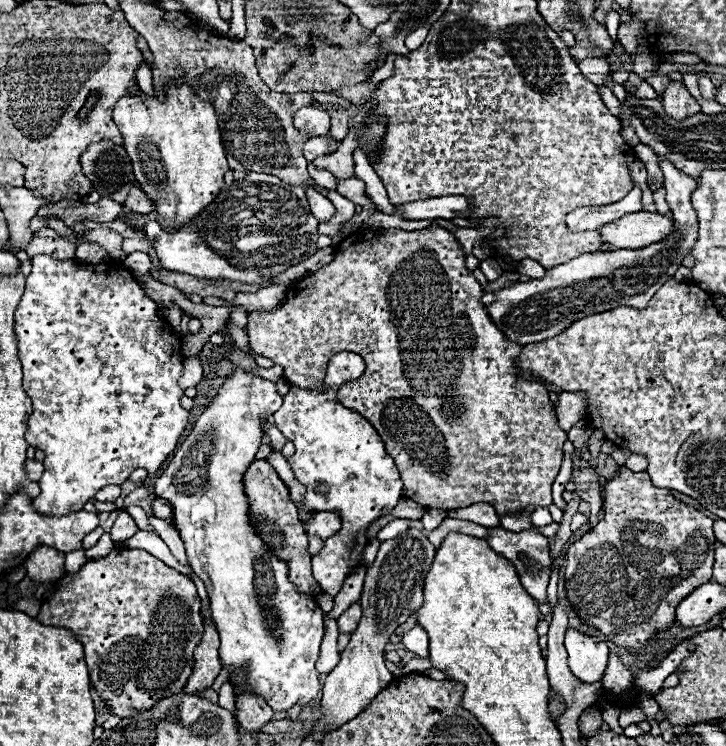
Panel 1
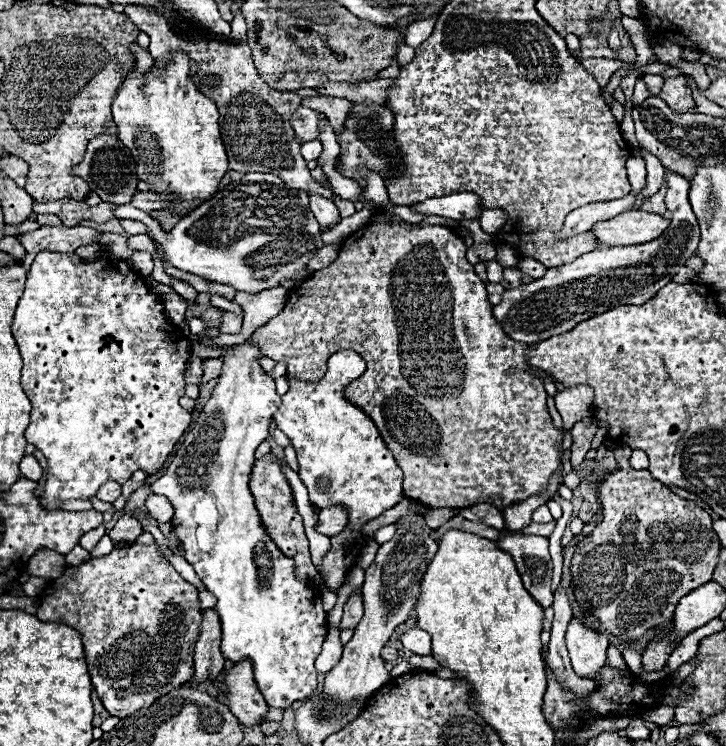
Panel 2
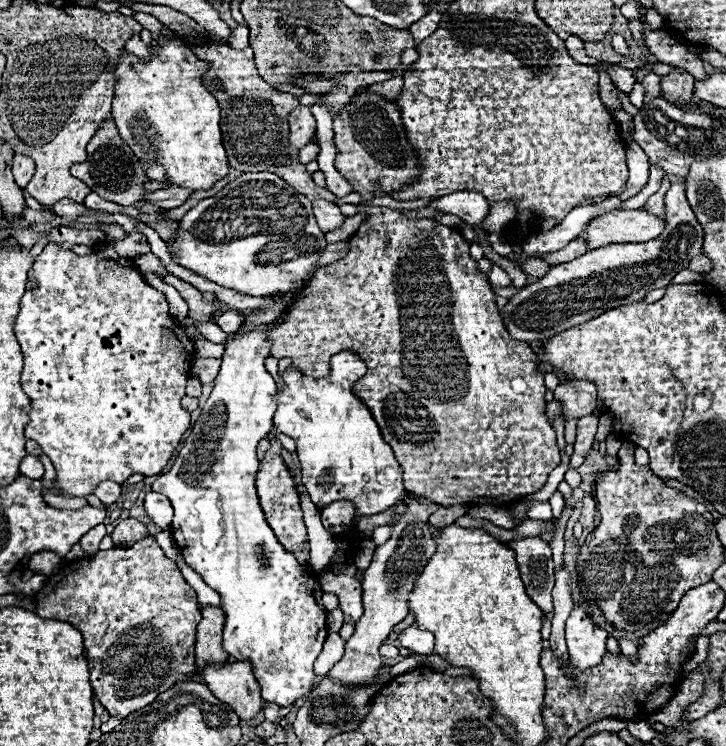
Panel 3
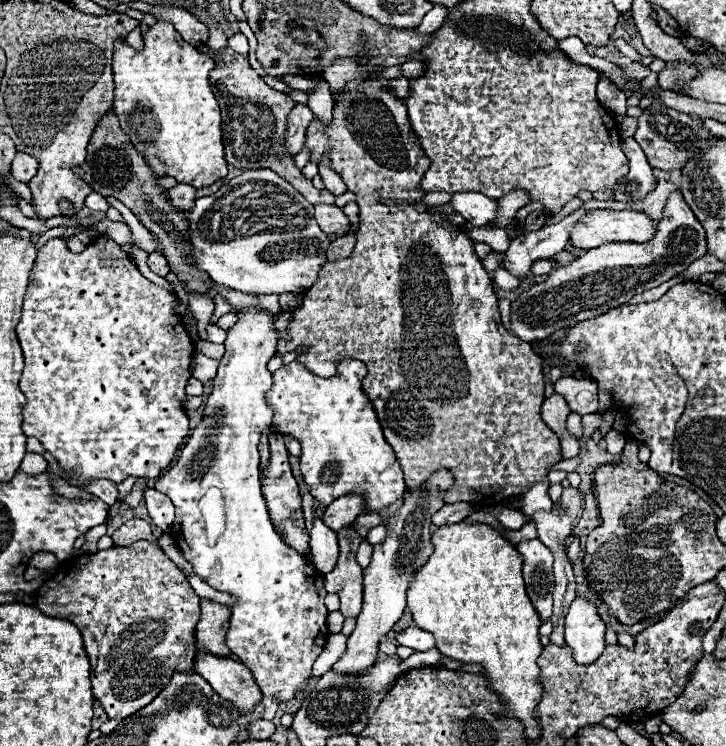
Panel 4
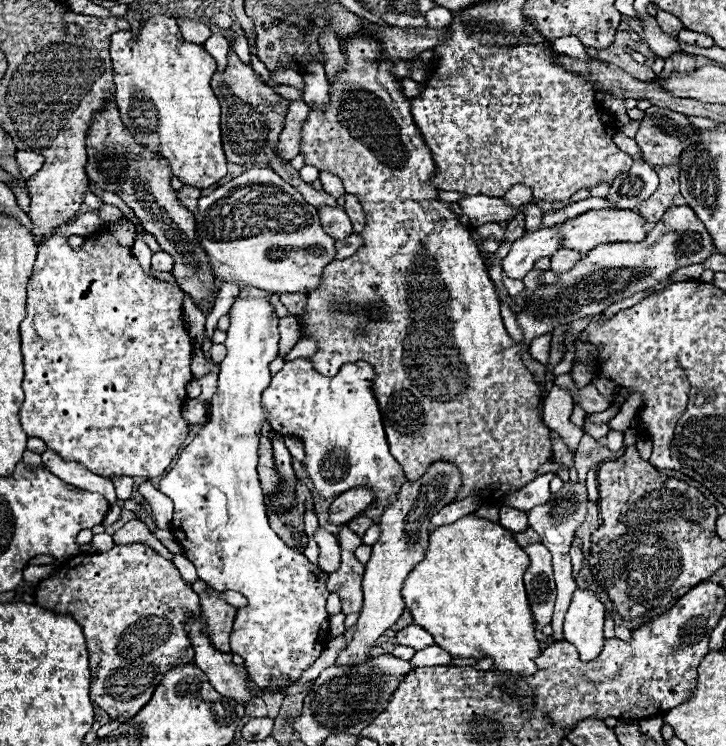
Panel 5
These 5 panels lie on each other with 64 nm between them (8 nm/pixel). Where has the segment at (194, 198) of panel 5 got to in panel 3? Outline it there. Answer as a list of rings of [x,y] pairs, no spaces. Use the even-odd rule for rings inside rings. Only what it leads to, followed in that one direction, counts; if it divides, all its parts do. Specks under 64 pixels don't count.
[[[170,186],[166,190],[156,190],[156,192],[150,192],[146,196],[146,202],[152,202],[152,204],[158,204],[166,210],[172,210],[172,208],[178,208],[182,206],[188,198],[190,198],[192,190],[190,188],[182,188],[182,186]]]

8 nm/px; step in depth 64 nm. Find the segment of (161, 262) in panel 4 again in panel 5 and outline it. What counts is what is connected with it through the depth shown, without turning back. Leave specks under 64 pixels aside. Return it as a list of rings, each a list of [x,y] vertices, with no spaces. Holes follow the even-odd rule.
[[[156,252],[156,254],[152,254],[152,268],[154,270],[162,270],[162,272],[172,272],[174,260],[166,252]]]

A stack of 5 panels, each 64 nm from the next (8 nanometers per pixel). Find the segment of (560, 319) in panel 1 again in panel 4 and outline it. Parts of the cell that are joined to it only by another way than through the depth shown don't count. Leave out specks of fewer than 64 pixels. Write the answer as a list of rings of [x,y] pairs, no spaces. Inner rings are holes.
[[[680,190],[672,192],[664,216],[656,226],[656,234],[644,242],[610,242],[588,250],[572,264],[552,270],[546,282],[532,286],[512,302],[512,330],[524,342],[544,340],[560,328],[572,328],[582,320],[590,320],[616,306],[628,304],[636,294],[660,286],[662,282],[682,274],[694,260],[708,254],[706,232],[694,212],[682,200]]]

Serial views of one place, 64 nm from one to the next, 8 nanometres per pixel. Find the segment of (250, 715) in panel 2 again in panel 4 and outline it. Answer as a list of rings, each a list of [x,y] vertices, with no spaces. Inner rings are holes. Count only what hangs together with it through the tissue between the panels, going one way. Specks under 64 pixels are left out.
[[[198,650],[194,670],[204,676],[206,682],[210,682],[210,686],[224,700],[230,700],[242,714],[254,710],[254,706],[262,700],[258,684],[242,662]]]

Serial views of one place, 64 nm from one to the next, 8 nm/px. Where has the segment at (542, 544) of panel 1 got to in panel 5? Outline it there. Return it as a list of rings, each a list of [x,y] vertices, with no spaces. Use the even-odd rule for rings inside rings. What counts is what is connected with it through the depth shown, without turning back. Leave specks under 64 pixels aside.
[[[530,544],[524,548],[530,556],[530,566],[524,574],[528,604],[534,614],[536,628],[542,630],[546,624],[552,622],[554,612],[554,574],[552,574],[552,556],[542,544]]]

